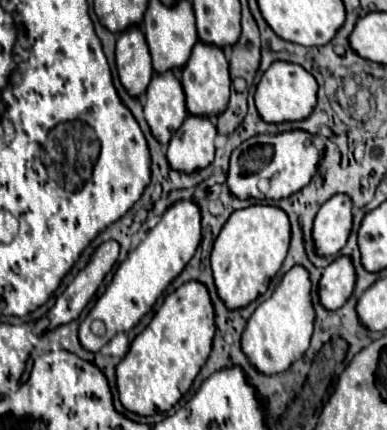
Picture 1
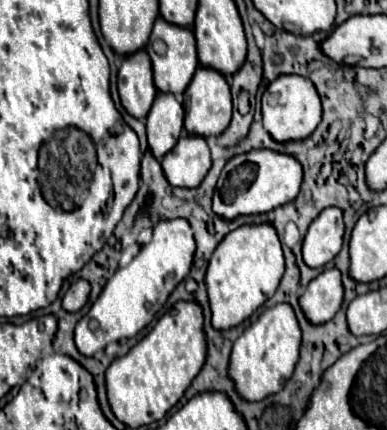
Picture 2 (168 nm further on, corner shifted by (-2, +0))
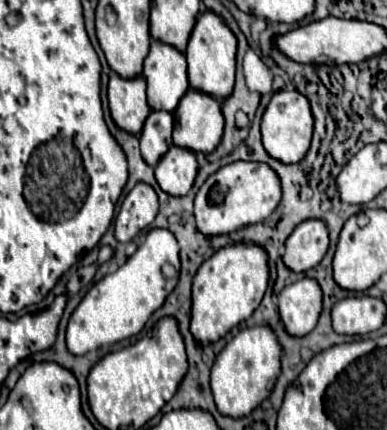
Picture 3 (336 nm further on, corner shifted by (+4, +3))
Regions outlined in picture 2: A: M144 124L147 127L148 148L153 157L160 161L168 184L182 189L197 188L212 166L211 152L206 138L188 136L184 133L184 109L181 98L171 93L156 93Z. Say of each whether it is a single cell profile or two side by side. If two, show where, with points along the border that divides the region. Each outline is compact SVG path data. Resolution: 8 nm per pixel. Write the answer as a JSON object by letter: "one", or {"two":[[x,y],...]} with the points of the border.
{"A":{"two":[[184,133],[172,147],[160,161]]}}

